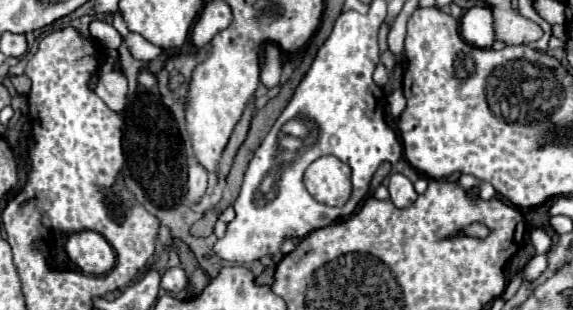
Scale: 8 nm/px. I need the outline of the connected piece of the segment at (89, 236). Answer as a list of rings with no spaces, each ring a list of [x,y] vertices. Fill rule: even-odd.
[[[81,230],[69,234],[65,240],[65,252],[69,260],[79,266],[81,272],[93,276],[111,272],[117,260],[115,248],[109,246],[105,236],[93,230]]]

